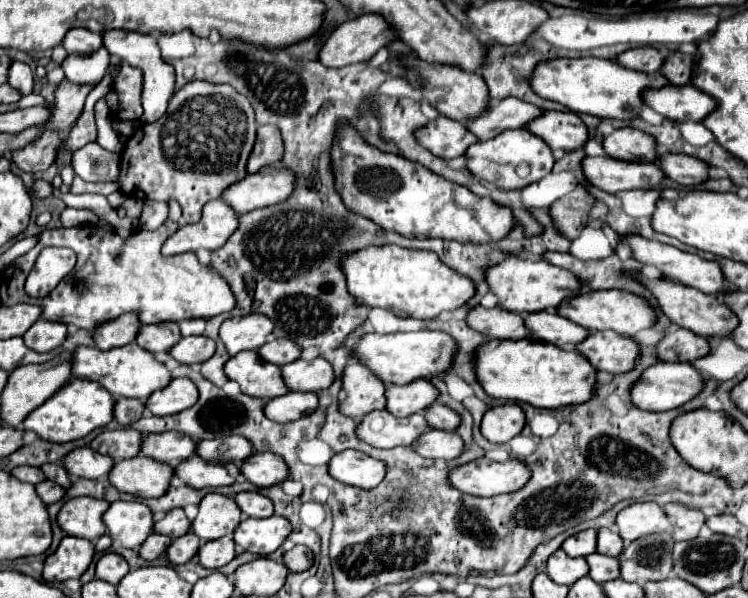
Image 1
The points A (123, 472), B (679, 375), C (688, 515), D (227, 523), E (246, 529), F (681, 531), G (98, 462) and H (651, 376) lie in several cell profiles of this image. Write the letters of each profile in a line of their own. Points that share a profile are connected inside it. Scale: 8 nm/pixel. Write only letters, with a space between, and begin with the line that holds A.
A
B H
C F
D
E
G

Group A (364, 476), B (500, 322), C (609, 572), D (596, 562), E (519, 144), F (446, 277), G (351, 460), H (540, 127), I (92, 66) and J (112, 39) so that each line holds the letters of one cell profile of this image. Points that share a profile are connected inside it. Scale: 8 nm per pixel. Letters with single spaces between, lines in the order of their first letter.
A G
B
C D
E
F
H
I
J

